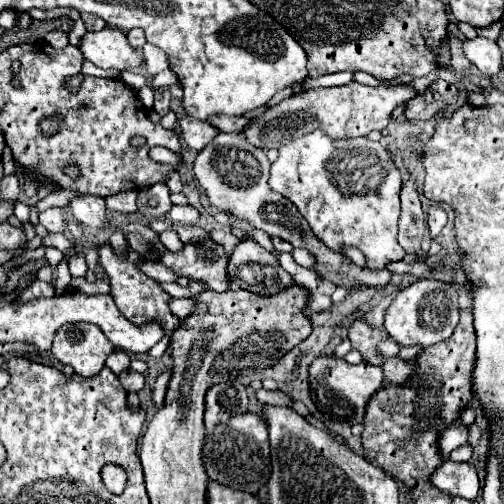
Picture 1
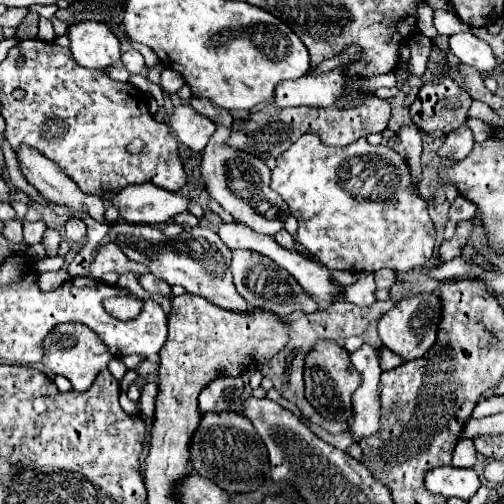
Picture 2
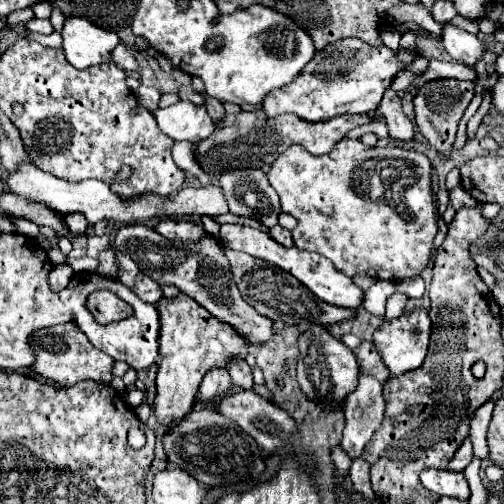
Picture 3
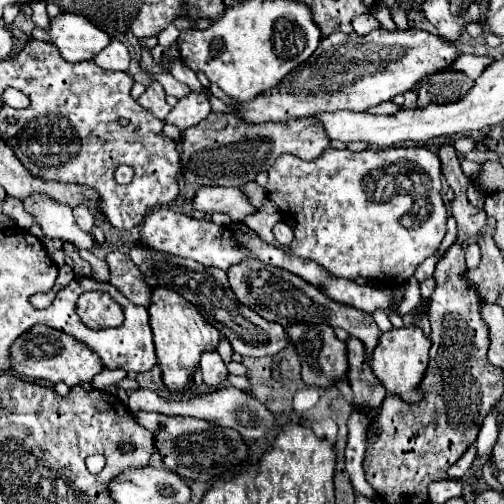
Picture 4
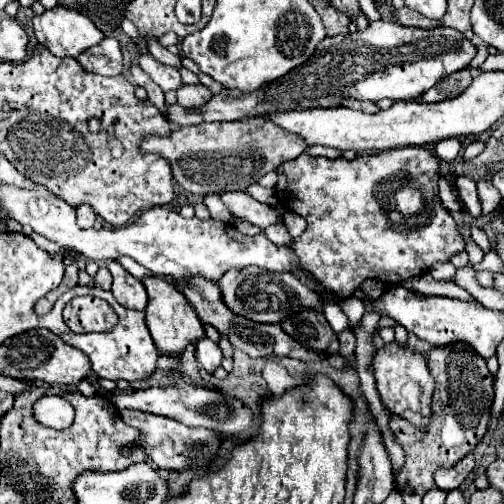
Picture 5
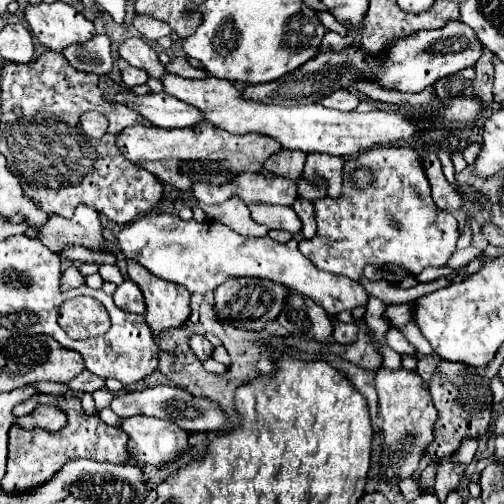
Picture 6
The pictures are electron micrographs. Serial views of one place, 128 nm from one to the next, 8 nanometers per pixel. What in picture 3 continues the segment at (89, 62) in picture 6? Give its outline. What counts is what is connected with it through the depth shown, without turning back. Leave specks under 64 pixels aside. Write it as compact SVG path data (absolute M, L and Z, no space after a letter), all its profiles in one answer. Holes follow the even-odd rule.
M118 44L114 50L112 50L112 62L116 62L120 68L124 68L126 72L134 72L138 68L138 62L134 58L134 54L124 46L124 44Z

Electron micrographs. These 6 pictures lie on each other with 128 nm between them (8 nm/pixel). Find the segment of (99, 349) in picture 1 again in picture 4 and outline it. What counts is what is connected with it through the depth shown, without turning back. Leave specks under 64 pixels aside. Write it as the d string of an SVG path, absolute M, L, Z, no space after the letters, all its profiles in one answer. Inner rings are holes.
M34 326L32 330L24 332L12 344L10 356L12 372L24 380L48 380L52 384L66 382L68 386L76 386L80 382L90 382L94 374L102 370L100 358L86 344L48 326Z

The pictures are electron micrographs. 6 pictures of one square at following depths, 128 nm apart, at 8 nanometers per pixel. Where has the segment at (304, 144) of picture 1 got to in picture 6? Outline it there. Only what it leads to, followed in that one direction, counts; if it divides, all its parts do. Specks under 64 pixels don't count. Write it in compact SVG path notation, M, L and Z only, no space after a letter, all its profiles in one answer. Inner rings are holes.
M372 148L348 160L344 174L350 174L358 166L372 170L376 178L374 188L360 192L344 184L342 198L316 200L318 230L312 240L300 242L300 252L316 268L352 280L360 280L366 264L384 266L396 260L412 274L420 274L428 266L444 266L456 250L460 230L456 218L432 202L418 152L414 148Z

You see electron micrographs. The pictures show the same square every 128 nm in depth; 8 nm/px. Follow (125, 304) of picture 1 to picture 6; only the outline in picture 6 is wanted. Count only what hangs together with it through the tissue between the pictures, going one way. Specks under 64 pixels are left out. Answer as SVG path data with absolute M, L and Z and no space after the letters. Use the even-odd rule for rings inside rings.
M78 296L66 300L58 310L60 328L74 340L94 338L106 334L110 328L110 318L106 308L88 296Z

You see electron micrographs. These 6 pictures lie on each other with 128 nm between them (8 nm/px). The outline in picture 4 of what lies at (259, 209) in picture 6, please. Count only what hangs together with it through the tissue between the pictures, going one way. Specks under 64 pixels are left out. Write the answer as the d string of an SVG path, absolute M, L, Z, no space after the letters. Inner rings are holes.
M216 186L200 188L194 198L194 208L204 214L224 212L230 216L232 224L240 224L246 216L258 212L240 188L216 188Z

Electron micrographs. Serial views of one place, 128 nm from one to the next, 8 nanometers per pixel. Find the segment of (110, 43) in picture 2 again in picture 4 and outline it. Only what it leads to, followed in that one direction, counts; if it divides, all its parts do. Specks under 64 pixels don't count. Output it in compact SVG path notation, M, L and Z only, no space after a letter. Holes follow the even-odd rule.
M62 12L50 20L48 28L34 28L32 36L36 40L50 42L58 48L64 60L82 62L92 60L110 42L110 36L98 30L80 14Z

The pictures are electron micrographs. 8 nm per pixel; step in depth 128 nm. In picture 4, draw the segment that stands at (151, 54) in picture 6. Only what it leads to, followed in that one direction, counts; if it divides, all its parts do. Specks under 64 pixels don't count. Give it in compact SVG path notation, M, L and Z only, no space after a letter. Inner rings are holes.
M162 72L162 74L158 74L156 76L156 80L162 84L162 88L166 90L166 94L170 94L170 96L176 96L176 98L182 98L182 96L186 96L188 92L190 92L190 88L188 86L184 86L184 84L180 84L172 74L168 74L168 72Z

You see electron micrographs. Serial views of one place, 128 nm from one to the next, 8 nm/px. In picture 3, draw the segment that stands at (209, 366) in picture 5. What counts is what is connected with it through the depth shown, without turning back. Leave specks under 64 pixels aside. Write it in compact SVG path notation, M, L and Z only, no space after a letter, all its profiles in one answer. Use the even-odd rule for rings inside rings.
M210 368L210 372L206 372L200 390L198 390L198 398L200 400L214 400L216 396L224 396L232 390L232 380L226 372L226 368Z

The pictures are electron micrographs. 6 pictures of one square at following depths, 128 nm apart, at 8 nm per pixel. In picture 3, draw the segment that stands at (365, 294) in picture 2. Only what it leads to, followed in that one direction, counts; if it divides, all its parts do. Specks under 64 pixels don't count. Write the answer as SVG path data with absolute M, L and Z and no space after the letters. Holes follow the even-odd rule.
M376 280L364 296L364 310L368 310L370 314L384 318L384 306L386 300L394 294L394 284L390 280Z

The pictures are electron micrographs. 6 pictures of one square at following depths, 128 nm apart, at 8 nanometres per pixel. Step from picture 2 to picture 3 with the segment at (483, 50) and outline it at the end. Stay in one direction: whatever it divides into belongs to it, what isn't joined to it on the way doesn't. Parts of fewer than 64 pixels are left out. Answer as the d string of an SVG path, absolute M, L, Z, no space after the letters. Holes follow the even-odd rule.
M446 22L444 28L442 28L442 40L444 40L446 52L454 60L464 62L464 64L476 66L476 62L484 54L484 46L482 46L482 42L474 34L466 32L466 30L460 30L460 28L456 28L450 22Z

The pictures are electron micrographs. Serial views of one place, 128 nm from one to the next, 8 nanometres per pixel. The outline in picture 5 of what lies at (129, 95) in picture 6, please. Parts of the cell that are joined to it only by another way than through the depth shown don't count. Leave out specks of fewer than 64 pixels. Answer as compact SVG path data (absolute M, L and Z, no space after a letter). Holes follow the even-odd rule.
M376 20L372 22L364 32L354 34L338 34L324 38L312 60L308 64L302 64L300 68L294 68L288 72L288 76L282 76L280 80L274 80L272 84L266 84L264 88L258 88L256 92L236 92L224 88L220 94L214 94L210 102L206 102L198 110L186 110L180 108L180 104L166 104L166 118L170 124L176 126L194 126L202 122L224 122L224 120L244 120L248 116L260 116L264 112L282 112L282 110L308 110L308 108L334 108L340 106L344 98L354 100L412 100L420 98L422 92L430 90L436 82L440 82L444 76L458 72L460 68L468 68L472 58L476 56L476 46L458 30L454 28L434 28L434 30L420 30L420 28L404 28L398 22L392 20Z

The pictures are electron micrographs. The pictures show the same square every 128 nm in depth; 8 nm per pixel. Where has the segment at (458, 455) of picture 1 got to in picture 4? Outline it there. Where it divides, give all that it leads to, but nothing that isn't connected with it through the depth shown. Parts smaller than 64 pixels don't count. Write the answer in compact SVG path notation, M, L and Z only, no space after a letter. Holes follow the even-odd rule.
M470 446L470 448L464 452L464 456L462 456L456 464L450 466L448 478L450 478L450 480L460 480L460 478L470 470L474 458L476 458L476 446Z

